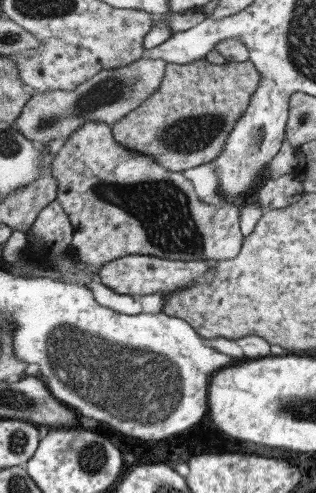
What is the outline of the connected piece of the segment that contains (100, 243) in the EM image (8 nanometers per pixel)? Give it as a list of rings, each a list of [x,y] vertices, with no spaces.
[[[87,122],[87,124],[81,124],[71,136],[66,138],[65,142],[61,142],[57,147],[54,162],[52,162],[52,175],[58,186],[57,196],[55,196],[54,201],[63,207],[74,230],[71,239],[71,246],[74,248],[74,254],[81,262],[90,264],[95,268],[98,268],[106,262],[118,259],[119,257],[137,254],[156,256],[165,260],[228,261],[239,252],[242,240],[245,238],[239,228],[239,206],[237,203],[223,200],[219,204],[209,205],[199,201],[191,183],[184,178],[180,172],[165,170],[162,166],[159,166],[159,164],[152,160],[150,156],[123,148],[113,140],[111,127],[104,124],[104,122]]]

